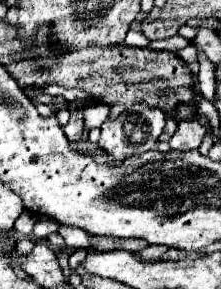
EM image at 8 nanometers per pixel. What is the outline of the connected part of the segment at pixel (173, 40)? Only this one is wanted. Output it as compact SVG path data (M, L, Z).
M181 35L169 37L169 39L165 39L165 41L151 41L151 43L149 43L149 47L155 49L155 51L173 51L173 53L177 53L179 49L183 49L183 47L187 47L187 45L189 45L189 41L183 39Z

